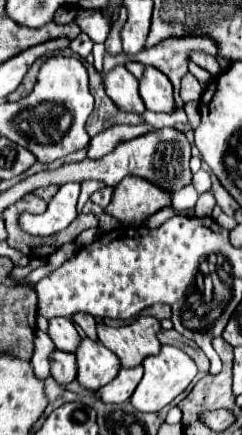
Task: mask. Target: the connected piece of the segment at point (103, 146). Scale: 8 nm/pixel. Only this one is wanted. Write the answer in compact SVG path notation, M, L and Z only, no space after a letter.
M117 125L113 129L107 129L103 133L99 133L97 137L91 139L89 143L89 149L87 149L87 157L89 159L99 159L99 157L105 157L107 153L111 153L111 149L115 149L117 143L121 141L127 141L127 139L133 139L137 135L143 135L151 131L151 125L137 125L137 127L127 127L127 125Z

